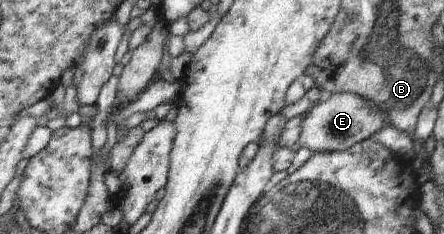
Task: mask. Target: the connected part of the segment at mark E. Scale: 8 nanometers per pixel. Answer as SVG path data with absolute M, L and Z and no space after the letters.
M332 93L329 99L309 108L299 143L315 153L348 150L388 126L386 111L354 93Z

